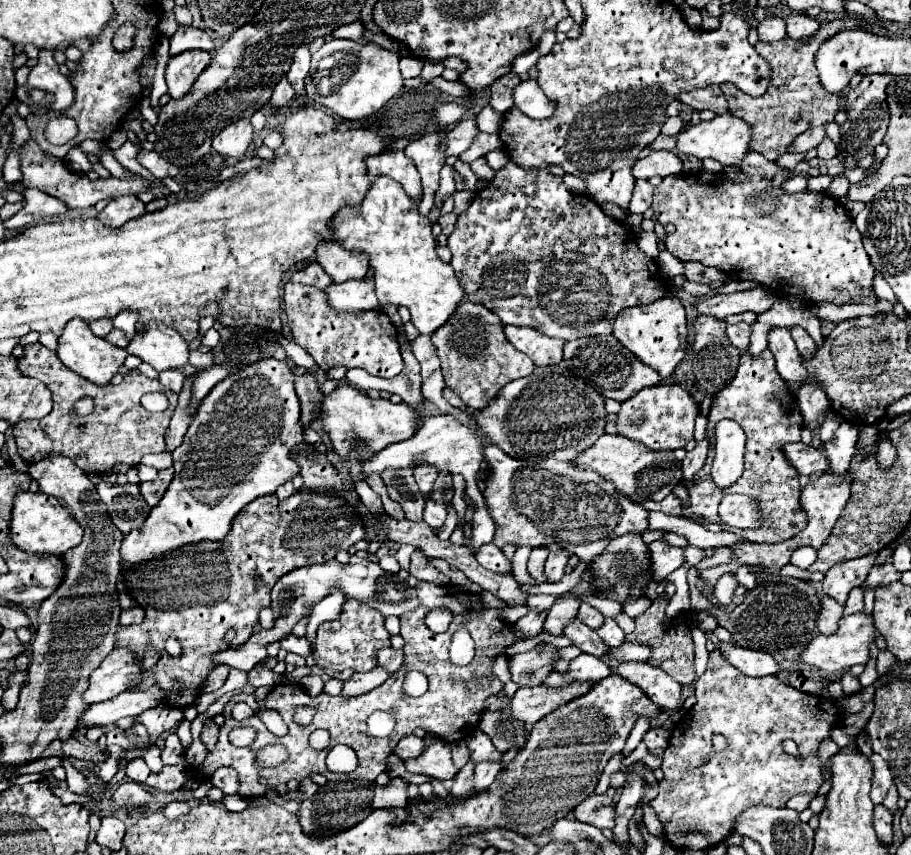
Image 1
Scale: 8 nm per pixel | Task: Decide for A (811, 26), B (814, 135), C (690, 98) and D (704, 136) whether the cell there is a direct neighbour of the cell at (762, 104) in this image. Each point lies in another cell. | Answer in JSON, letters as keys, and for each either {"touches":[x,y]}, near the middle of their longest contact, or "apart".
{"A":{"touches":[804,38]},"B":{"touches":[800,134]},"C":{"touches":[724,97]},"D":{"touches":[745,122]}}

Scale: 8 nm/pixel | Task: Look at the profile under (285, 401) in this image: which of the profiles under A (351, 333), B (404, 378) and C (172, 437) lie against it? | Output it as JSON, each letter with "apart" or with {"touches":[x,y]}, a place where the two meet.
{"A":"apart","B":"apart","C":{"touches":[184,434]}}

